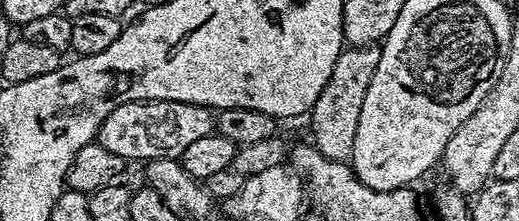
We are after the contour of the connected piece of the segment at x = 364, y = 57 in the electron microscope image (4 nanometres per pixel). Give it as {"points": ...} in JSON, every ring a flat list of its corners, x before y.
{"points":[[376,44,348,46,340,51,334,72,310,111,311,141,324,158,333,158,336,162,351,159,354,136,358,133,358,116,362,116,362,100,366,100,366,88,370,88,370,80,374,80,374,68,378,68,379,59,380,46]]}

